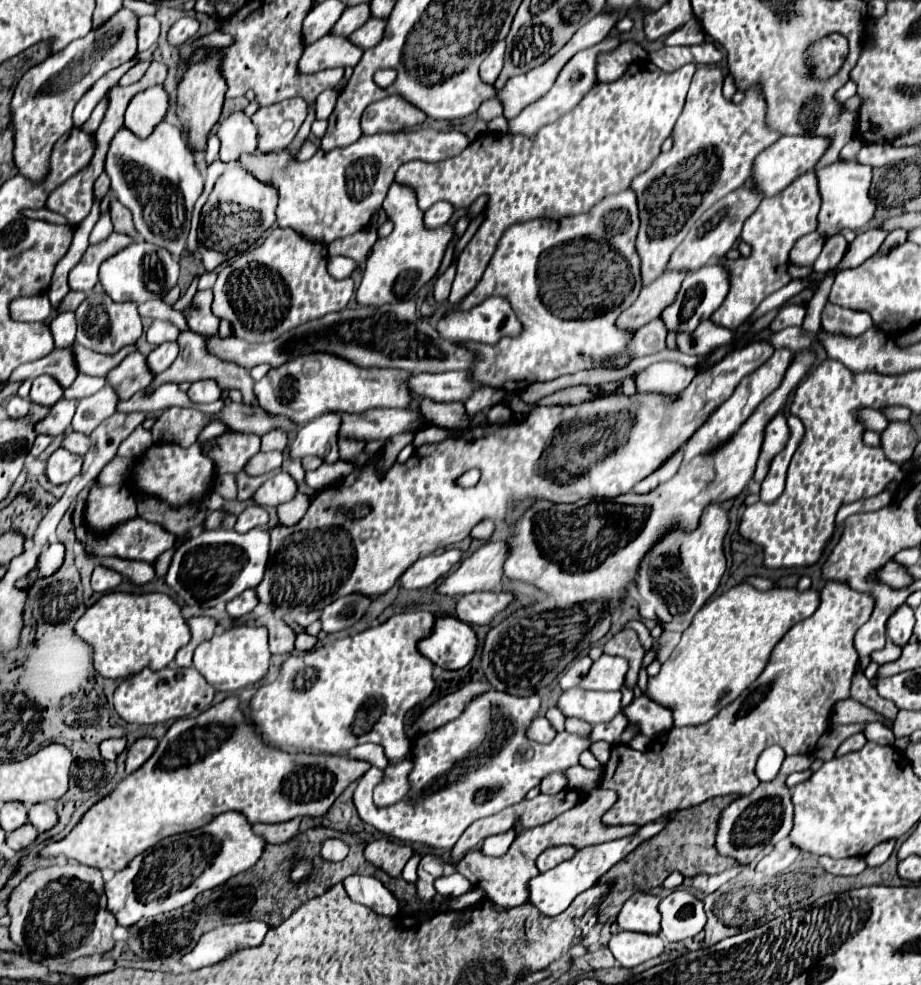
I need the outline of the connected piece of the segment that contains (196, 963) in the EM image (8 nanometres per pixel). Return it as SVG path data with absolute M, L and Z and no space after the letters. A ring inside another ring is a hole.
M245 921L237 925L221 925L217 929L207 931L197 947L185 955L181 961L189 965L191 969L209 967L213 963L219 963L221 959L229 957L233 951L241 951L245 947L261 945L265 933L269 927L261 921Z

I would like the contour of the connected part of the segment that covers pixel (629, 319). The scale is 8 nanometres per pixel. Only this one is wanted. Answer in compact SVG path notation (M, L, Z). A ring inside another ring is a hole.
M681 269L663 271L661 277L657 277L651 285L645 285L641 289L639 299L627 311L621 313L621 317L617 319L617 325L621 329L629 327L631 331L637 331L651 319L659 317L661 311L669 307L669 303L673 303L673 299L677 297L677 291L681 289L685 275L687 271L681 271Z

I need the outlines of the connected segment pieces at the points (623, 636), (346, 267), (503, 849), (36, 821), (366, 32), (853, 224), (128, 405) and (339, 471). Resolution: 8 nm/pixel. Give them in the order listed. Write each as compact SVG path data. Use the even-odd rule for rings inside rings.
M633 629L619 631L611 641L605 643L603 653L617 655L617 657L625 657L629 661L629 665L631 665L629 671L633 671L633 673L639 673L641 661L645 657L645 649L641 647L639 637L637 637L637 633Z
M331 257L331 259L327 261L327 271L329 271L329 275L335 277L335 279L345 279L345 277L349 277L355 269L357 269L357 263L355 263L353 259L349 259L349 257Z
M515 829L513 831L505 831L505 833L499 833L499 835L491 835L483 841L483 847L481 851L485 855L493 855L493 857L499 857L499 855L505 855L515 839Z
M37 803L29 811L29 823L37 827L37 831L49 831L51 827L57 825L57 821L59 821L57 811L49 803Z
M371 17L363 27L359 27L357 31L353 31L353 33L349 35L349 39L351 39L355 45L359 45L361 49L369 49L369 47L377 45L377 43L383 39L385 25L387 25L387 19Z
M839 159L819 171L817 185L821 195L821 213L817 219L817 233L825 239L839 235L843 229L861 229L865 227L873 213L875 213L875 201L869 197L869 185L871 185L871 167L861 165L859 161L845 161Z
M165 383L161 385L157 391L153 391L151 395L145 395L145 391L133 395L129 401L121 401L117 405L117 411L163 411L167 407L199 407L195 405L187 393L183 393L175 383Z
M343 460L331 465L323 463L318 469L306 472L305 482L314 489L330 486L344 480L354 468L353 463Z

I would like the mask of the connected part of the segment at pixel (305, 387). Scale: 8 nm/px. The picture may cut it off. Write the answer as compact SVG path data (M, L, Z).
M309 353L271 369L255 387L257 405L277 417L287 417L295 425L305 425L327 411L367 411L369 407L415 405L405 381L409 373L399 369L357 367L341 357L327 353Z

